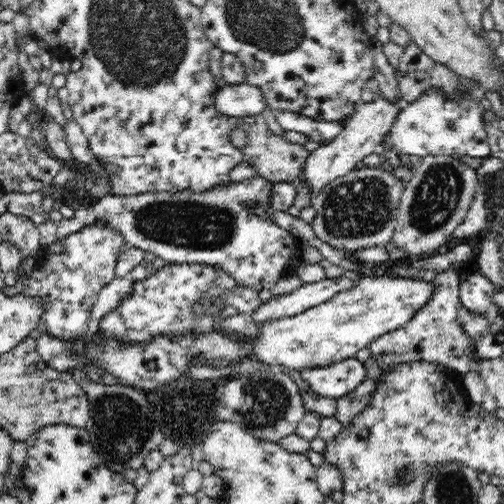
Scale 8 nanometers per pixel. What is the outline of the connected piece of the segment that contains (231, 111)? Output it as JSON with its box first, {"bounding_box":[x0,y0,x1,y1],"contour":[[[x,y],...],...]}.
{"bounding_box":[214,82,268,118],"contour":[[[248,82],[244,84],[227,85],[219,88],[214,98],[214,109],[224,115],[244,118],[262,115],[268,111],[266,95],[260,87]]]}

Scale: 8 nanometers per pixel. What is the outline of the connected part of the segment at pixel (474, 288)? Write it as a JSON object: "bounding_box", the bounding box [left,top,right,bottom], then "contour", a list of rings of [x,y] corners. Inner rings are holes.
{"bounding_box":[460,273,495,315],"contour":[[[471,273],[465,282],[460,283],[461,306],[470,312],[484,315],[490,309],[495,290],[490,279],[480,273]]]}

